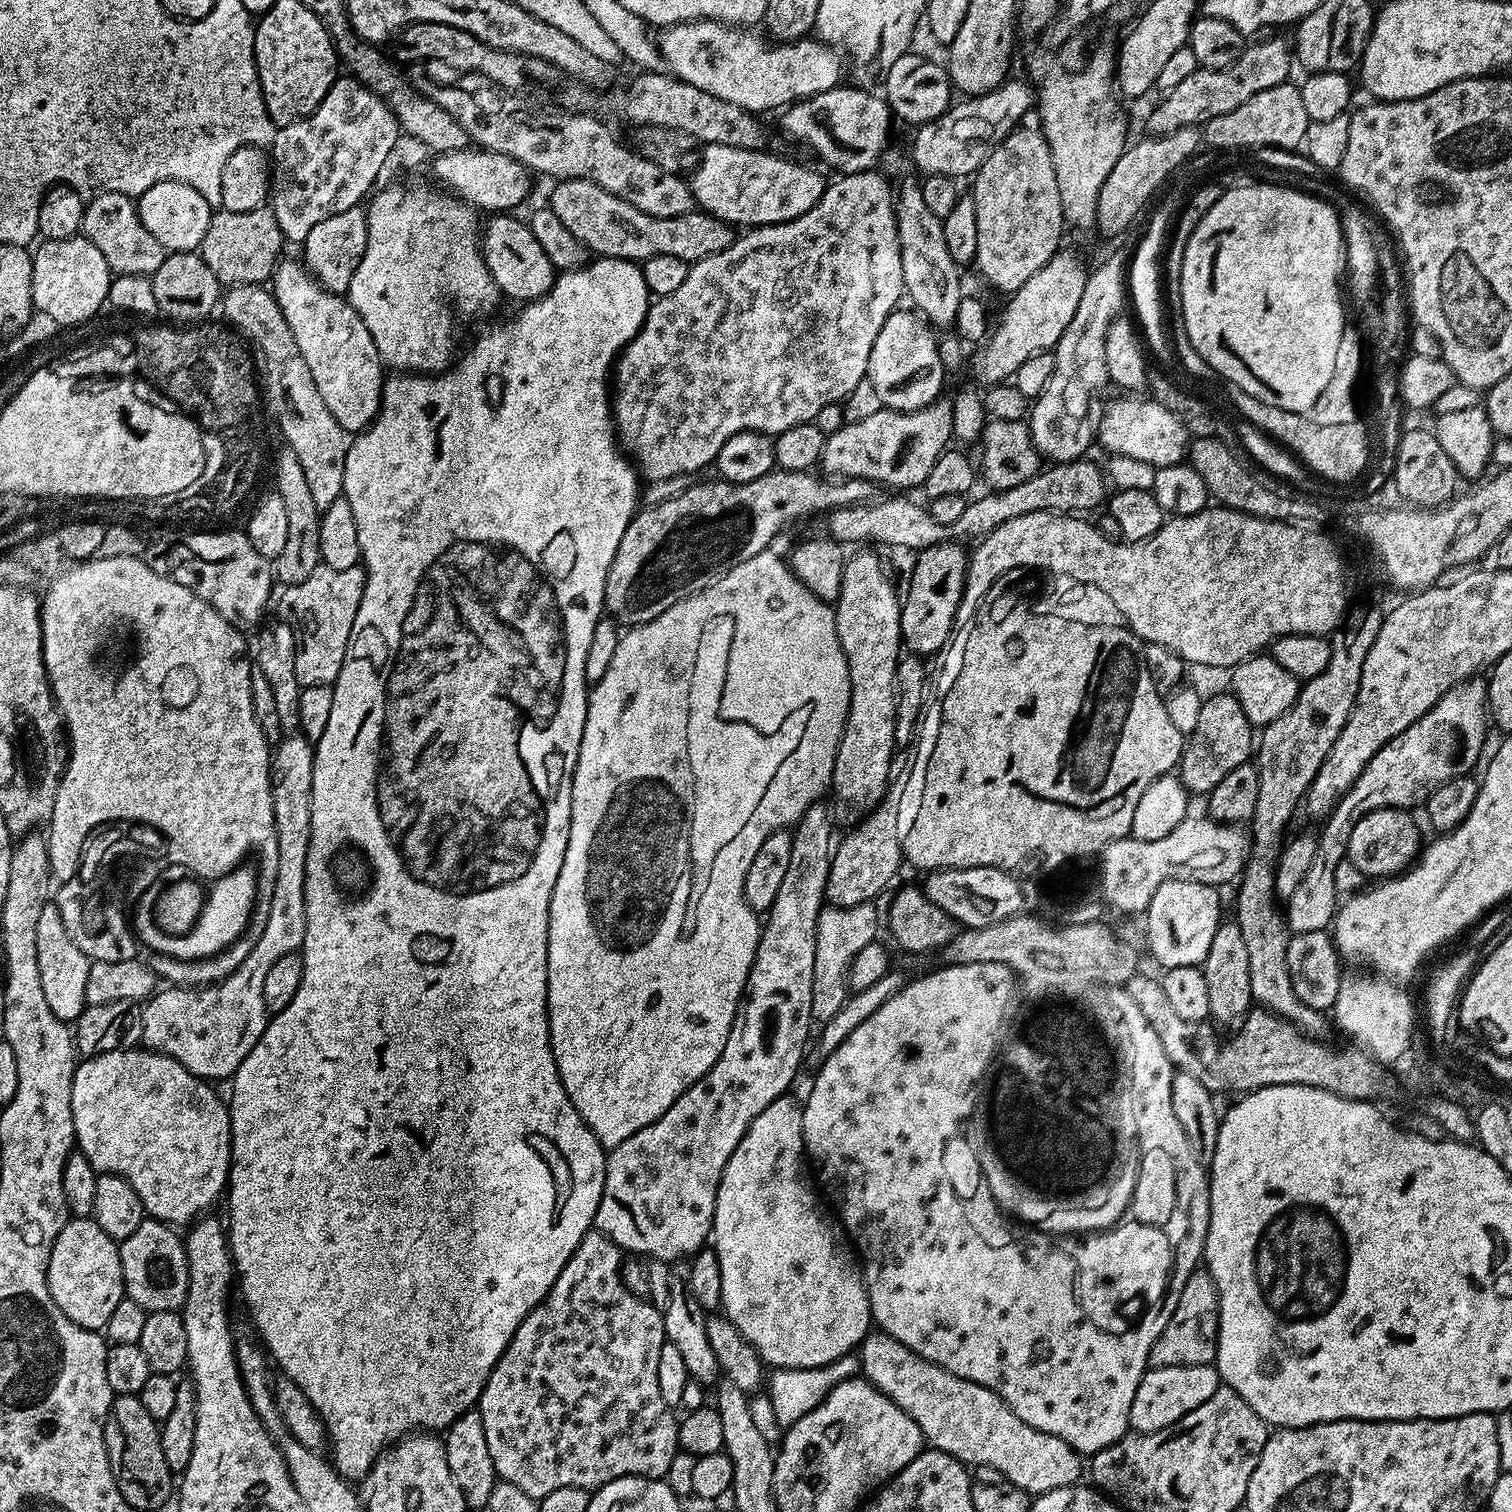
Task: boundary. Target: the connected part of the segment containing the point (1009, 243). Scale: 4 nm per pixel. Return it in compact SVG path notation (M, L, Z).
M1017 127L997 144L971 181L970 195L978 210L978 250L974 268L984 275L990 287L997 288L1003 294L1017 292L1028 279L1034 278L1034 274L1038 274L1038 270L1042 270L1042 266L1046 266L1046 262L1050 262L1050 258L1061 251L1060 235L1066 232L1062 198L1058 194L1058 178L1054 178L1050 146L1039 127L1024 127Z

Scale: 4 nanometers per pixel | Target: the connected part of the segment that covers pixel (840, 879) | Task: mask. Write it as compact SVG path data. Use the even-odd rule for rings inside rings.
M860 552L845 561L841 588L835 609L835 626L839 642L847 658L847 670L851 682L851 702L846 726L839 742L832 771L831 792L840 804L846 804L845 820L852 824L870 811L879 801L880 805L845 838L835 845L831 855L832 865L824 894L829 905L838 907L858 906L859 903L875 901L876 895L901 871L902 864L896 860L896 792L887 792L892 776L890 762L896 754L896 672L897 662L902 655L900 630L900 596L888 576L879 556L872 552Z

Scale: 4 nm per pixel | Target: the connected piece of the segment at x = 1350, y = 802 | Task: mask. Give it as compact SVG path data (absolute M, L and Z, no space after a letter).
M1477 674L1460 683L1456 683L1438 700L1426 714L1396 735L1367 763L1351 790L1343 796L1336 807L1328 814L1323 823L1322 832L1317 835L1314 861L1302 878L1301 884L1293 894L1286 898L1284 906L1287 929L1294 934L1325 931L1335 919L1340 902L1340 893L1334 883L1334 872L1338 863L1347 859L1351 831L1367 812L1384 808L1403 808L1414 810L1423 807L1437 788L1454 777L1469 775L1478 762L1486 740L1486 728L1490 726L1488 710L1488 683L1483 675Z

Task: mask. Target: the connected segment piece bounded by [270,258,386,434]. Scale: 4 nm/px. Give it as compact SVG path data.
M281 259L272 274L270 290L276 295L278 306L282 306L282 314L286 314L286 326L290 326L298 350L302 350L302 358L306 358L306 366L310 366L310 375L314 378L314 386L318 386L318 394L322 394L322 402L326 402L326 410L334 414L345 432L363 432L380 412L380 395L384 392L386 379L385 365L378 354L378 346L374 346L374 338L370 338L370 330L366 330L366 322L362 322L354 306L343 295L327 292L317 280L313 280L311 272L299 259Z

